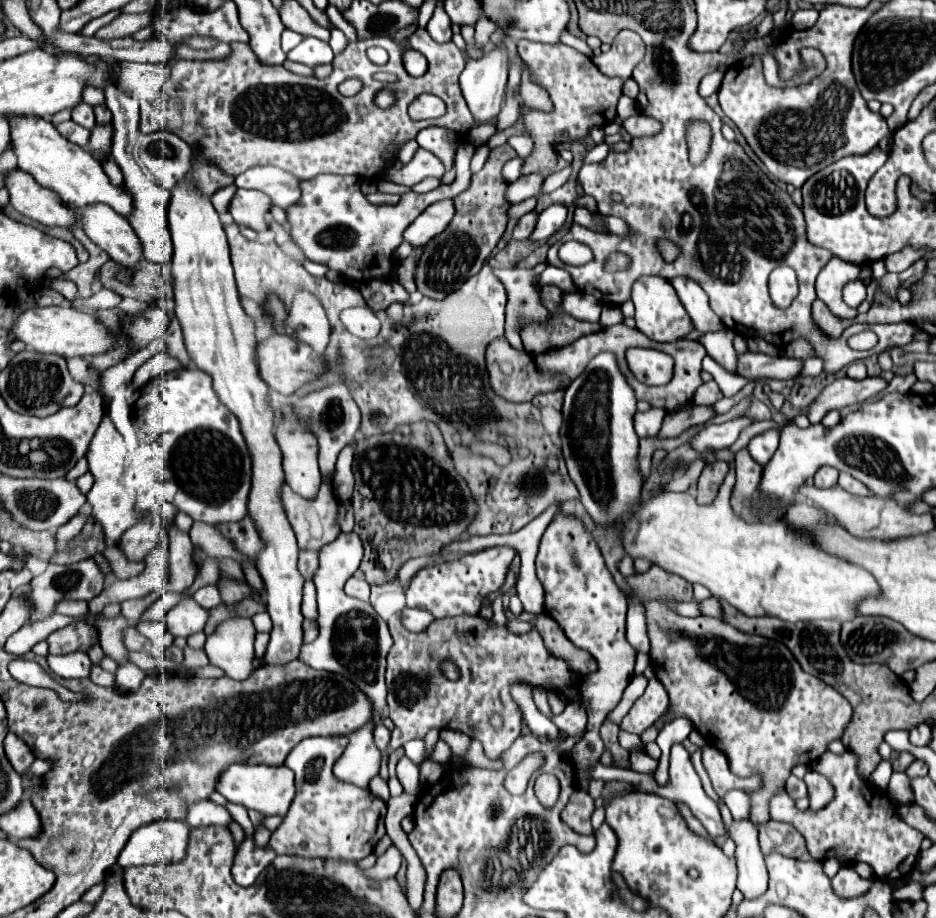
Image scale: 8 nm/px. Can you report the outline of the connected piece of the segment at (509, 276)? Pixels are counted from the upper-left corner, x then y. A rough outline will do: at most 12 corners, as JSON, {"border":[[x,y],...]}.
{"border":[[494,270],[508,292],[506,340],[524,352],[520,328],[542,321],[538,274],[530,270]]}

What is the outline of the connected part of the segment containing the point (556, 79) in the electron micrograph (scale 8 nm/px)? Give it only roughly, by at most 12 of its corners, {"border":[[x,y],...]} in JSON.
{"border":[[518,42],[554,102],[524,110],[534,152],[548,172],[560,136],[578,140],[616,118],[622,80],[564,44]]}

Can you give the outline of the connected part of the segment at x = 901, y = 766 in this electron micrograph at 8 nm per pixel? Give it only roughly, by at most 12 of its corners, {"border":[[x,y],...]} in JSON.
{"border":[[902,752],[890,759],[893,771],[905,771],[916,758]]}

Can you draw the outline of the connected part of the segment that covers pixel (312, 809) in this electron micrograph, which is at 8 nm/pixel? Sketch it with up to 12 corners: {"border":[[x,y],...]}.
{"border":[[348,736],[302,740],[276,854],[362,860],[386,804],[342,784]]}

